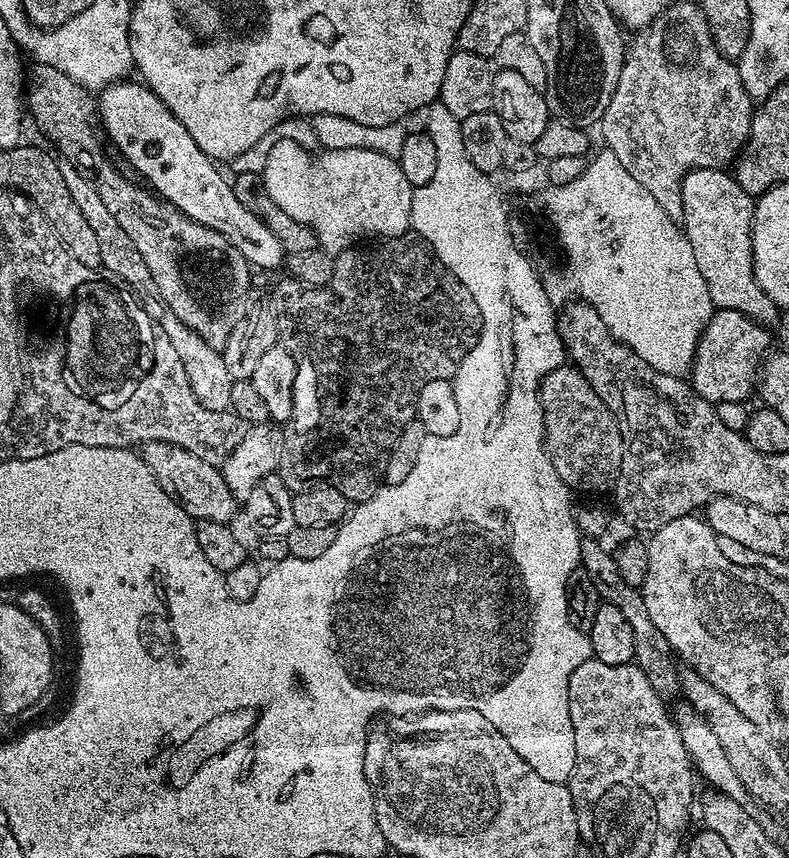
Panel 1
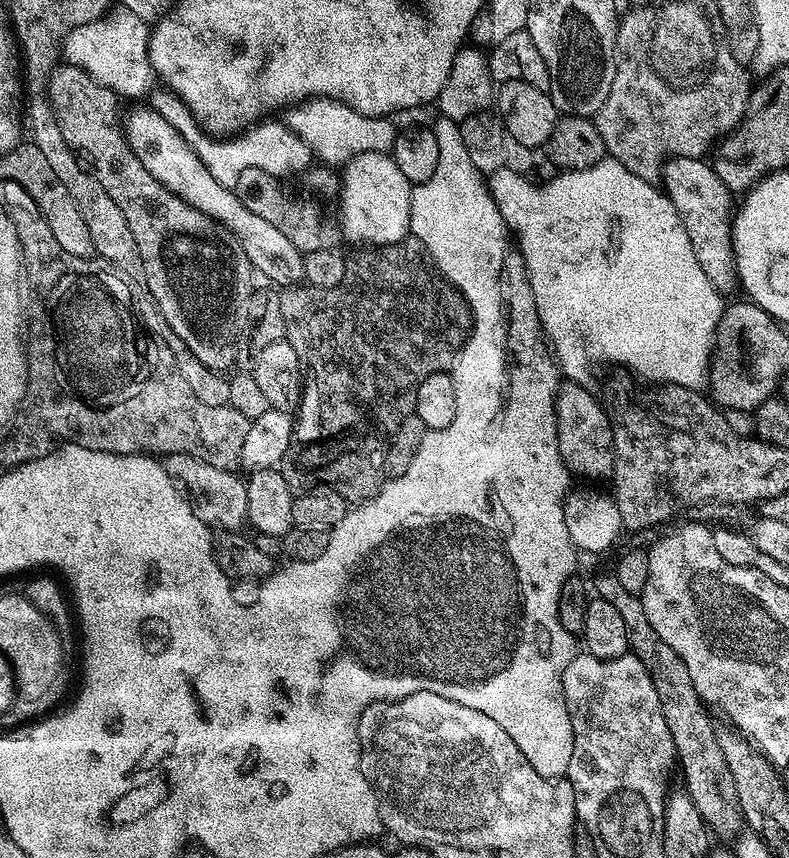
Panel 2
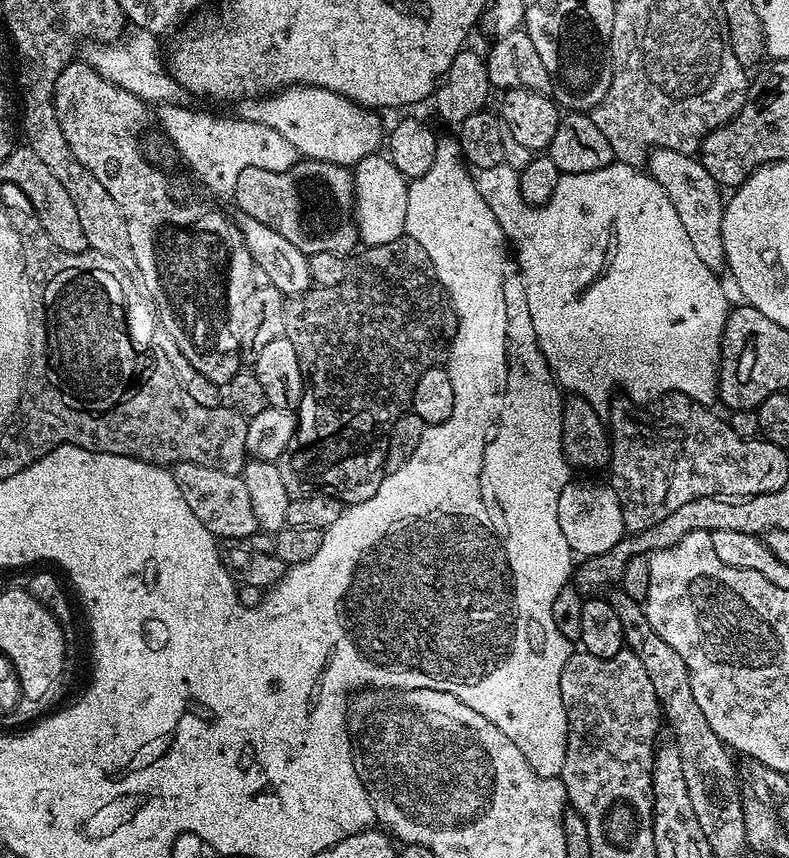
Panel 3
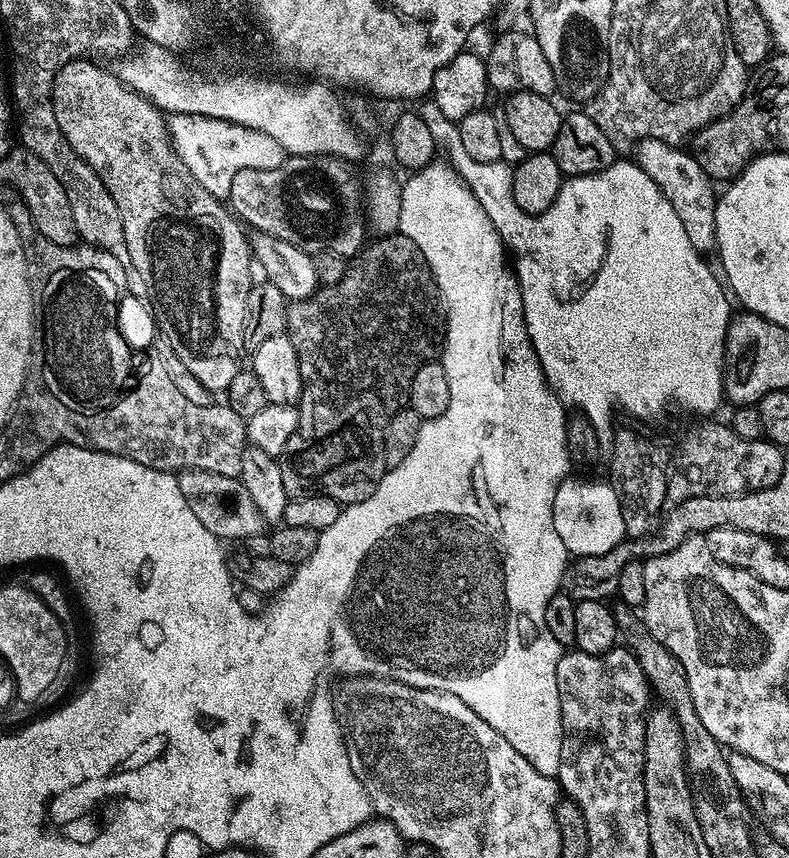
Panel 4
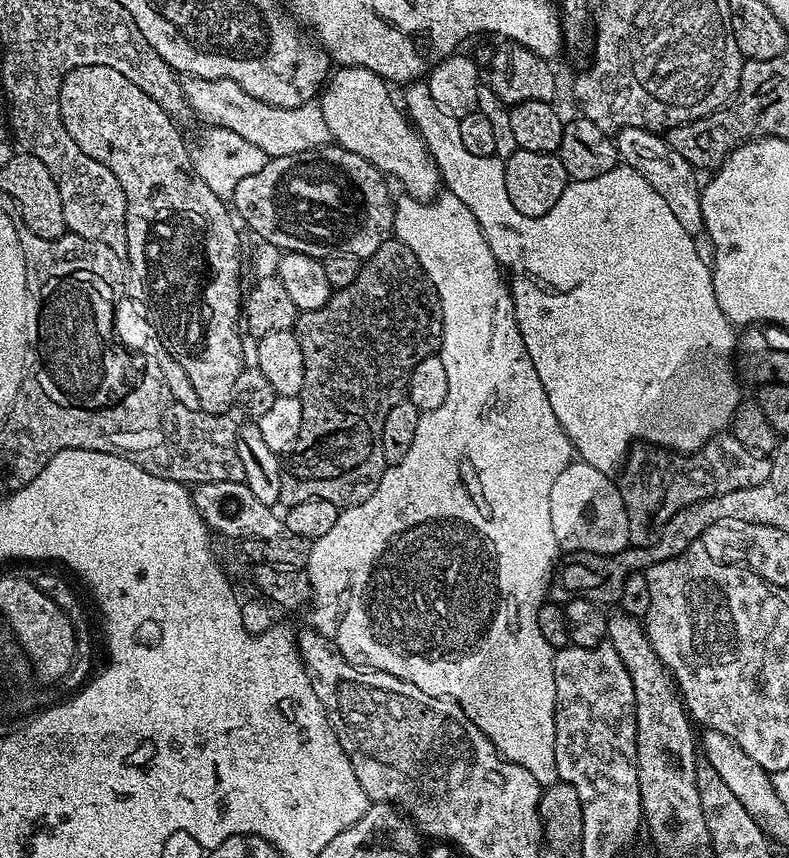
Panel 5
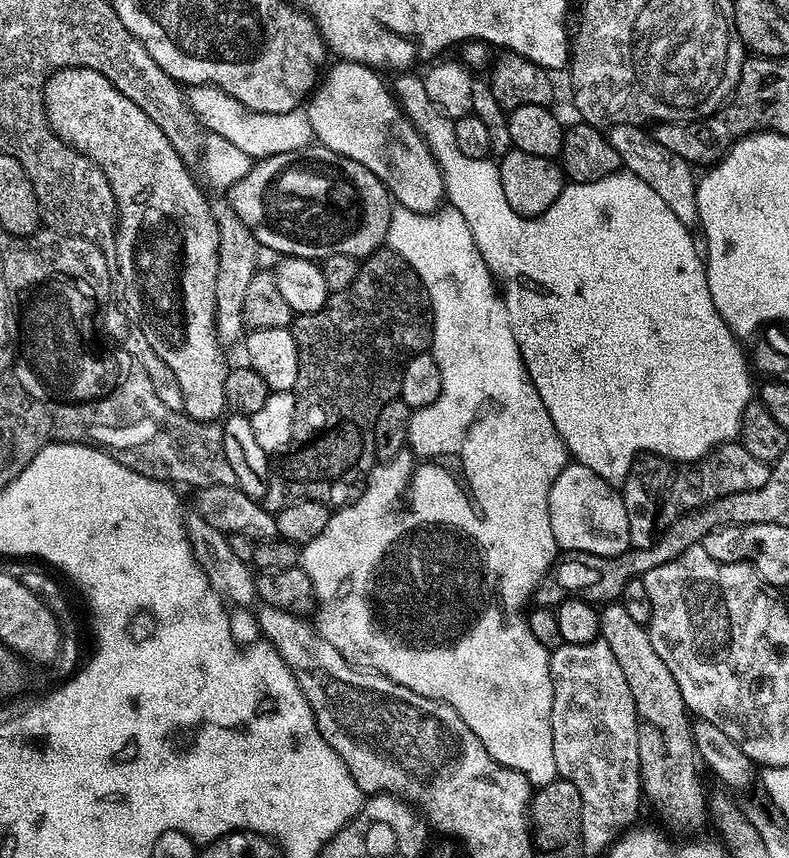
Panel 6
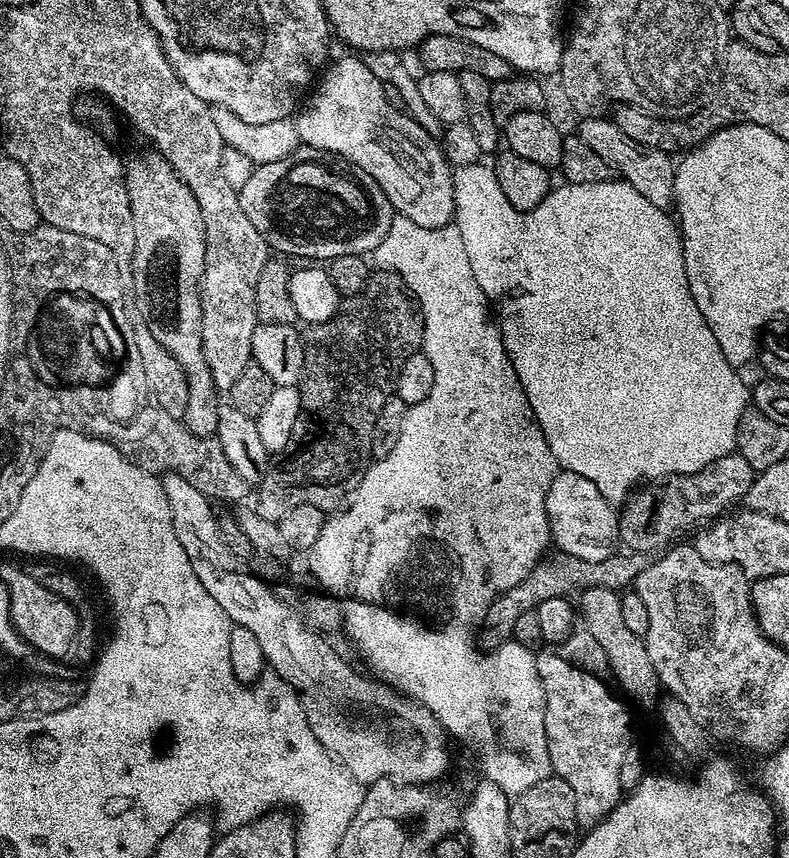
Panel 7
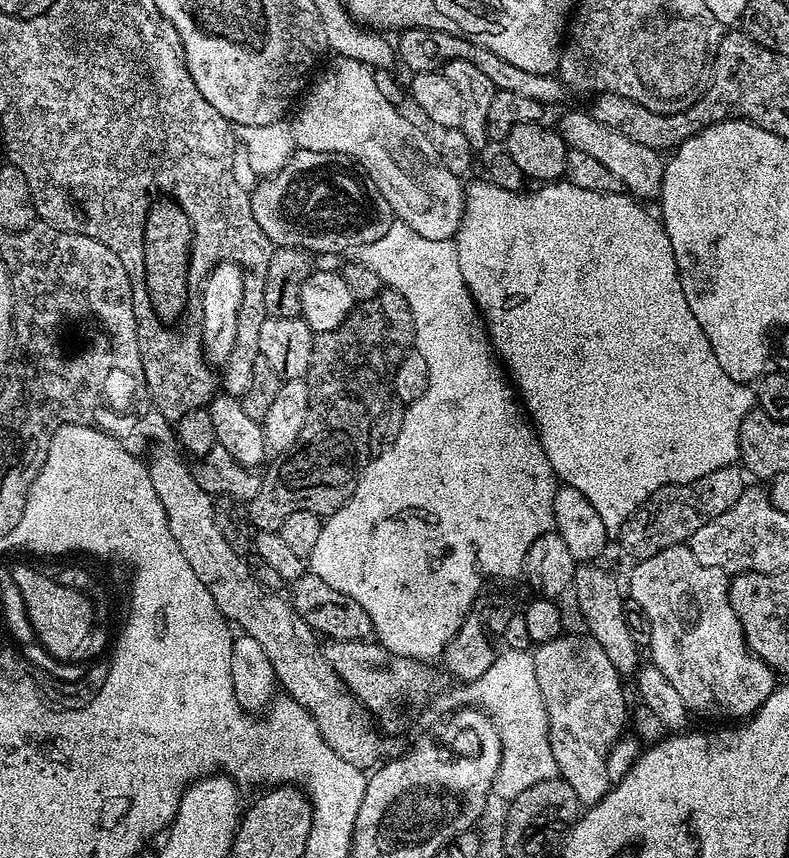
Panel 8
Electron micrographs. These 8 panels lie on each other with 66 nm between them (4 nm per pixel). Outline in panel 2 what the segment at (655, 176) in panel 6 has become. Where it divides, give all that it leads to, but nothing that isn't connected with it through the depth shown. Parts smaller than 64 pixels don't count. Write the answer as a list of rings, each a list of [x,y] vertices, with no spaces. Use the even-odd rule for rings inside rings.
[[[694,156],[671,157],[662,169],[662,188],[678,210],[682,226],[686,226],[690,246],[694,246],[694,258],[698,258],[698,266],[706,270],[706,278],[710,278],[721,294],[737,291],[736,257],[732,254],[733,193],[707,159]]]

